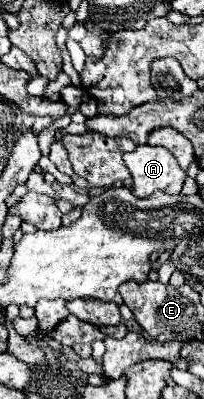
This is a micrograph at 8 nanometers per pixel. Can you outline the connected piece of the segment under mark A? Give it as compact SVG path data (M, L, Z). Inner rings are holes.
M138 146L124 156L124 164L132 174L138 198L152 196L156 190L180 194L186 180L186 172L178 168L174 154L160 146Z

